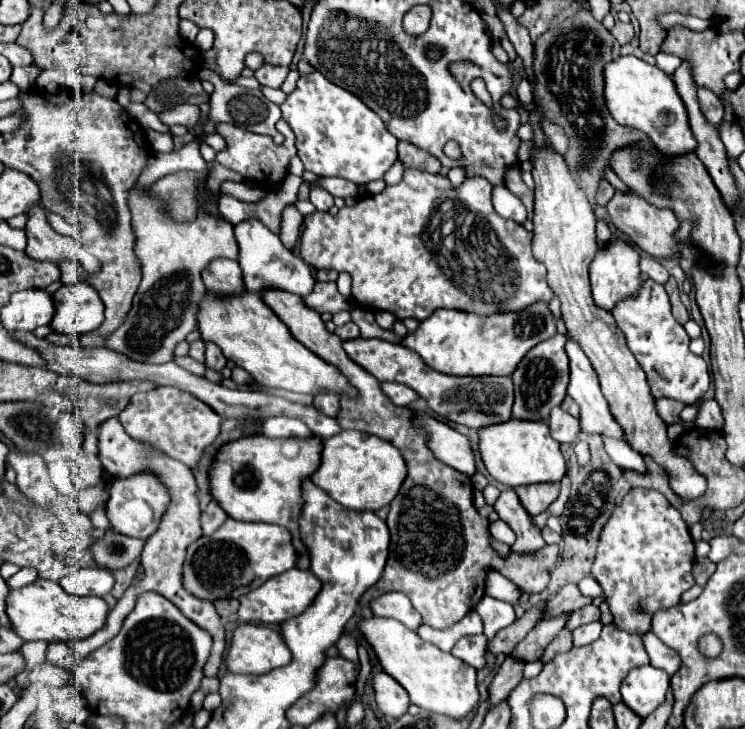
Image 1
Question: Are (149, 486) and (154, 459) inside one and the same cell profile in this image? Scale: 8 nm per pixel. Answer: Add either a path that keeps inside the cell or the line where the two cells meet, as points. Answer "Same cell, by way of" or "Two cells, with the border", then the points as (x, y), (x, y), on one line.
Two cells, with the border (123, 480), (140, 475), (141, 473), (148, 473), (157, 477), (167, 488), (170, 495), (169, 504), (165, 509)

